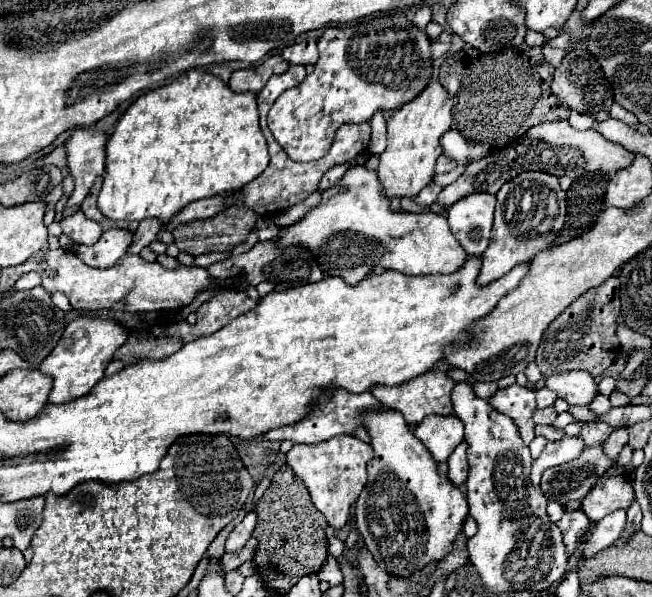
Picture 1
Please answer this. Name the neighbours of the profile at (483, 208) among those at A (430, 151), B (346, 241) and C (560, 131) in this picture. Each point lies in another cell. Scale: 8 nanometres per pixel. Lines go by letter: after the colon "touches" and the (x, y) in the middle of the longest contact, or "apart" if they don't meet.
A: apart
B: touches (455, 236)
C: touches (472, 193)

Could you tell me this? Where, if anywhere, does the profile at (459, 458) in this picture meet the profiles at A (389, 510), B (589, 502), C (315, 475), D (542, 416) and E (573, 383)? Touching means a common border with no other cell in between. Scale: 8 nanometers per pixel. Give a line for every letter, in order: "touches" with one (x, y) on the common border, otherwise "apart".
A: touches (451, 481)
B: apart
C: apart
D: apart
E: apart

